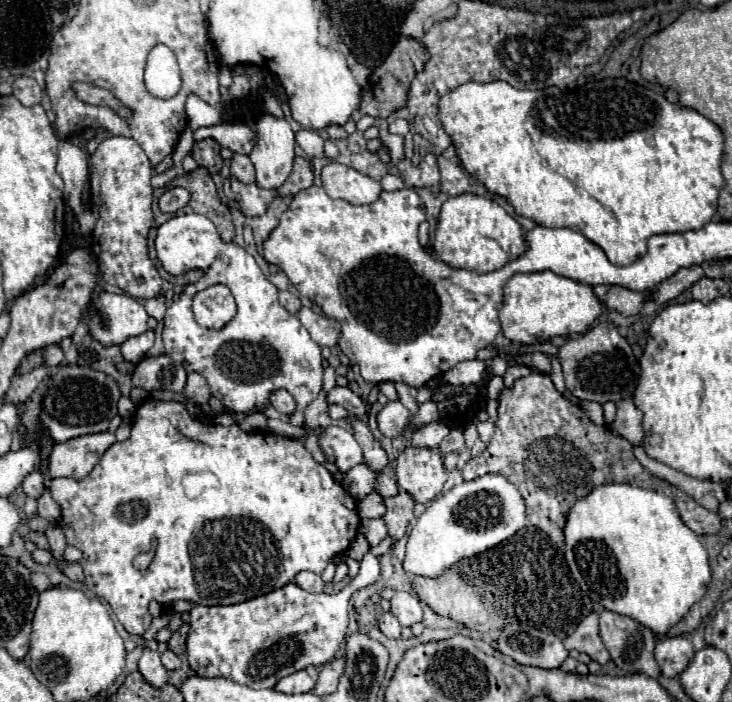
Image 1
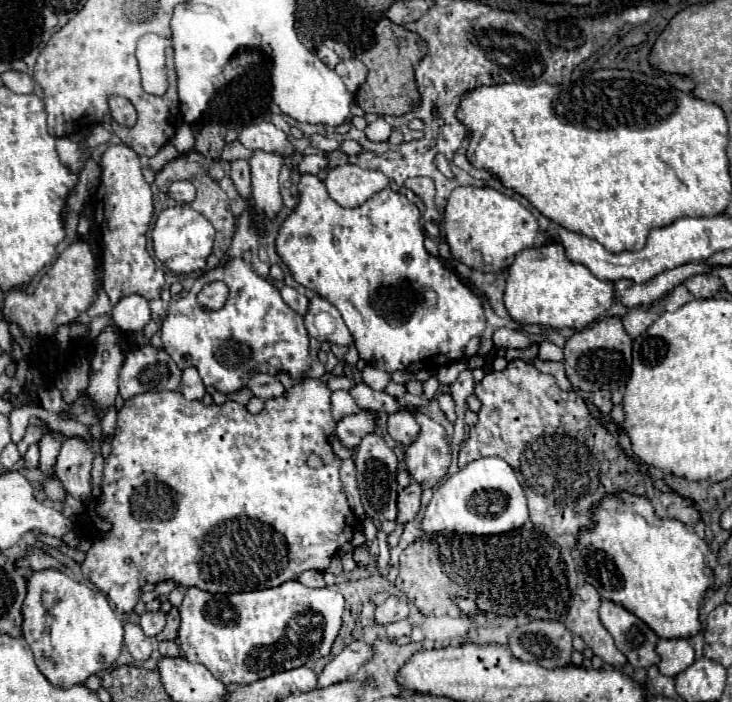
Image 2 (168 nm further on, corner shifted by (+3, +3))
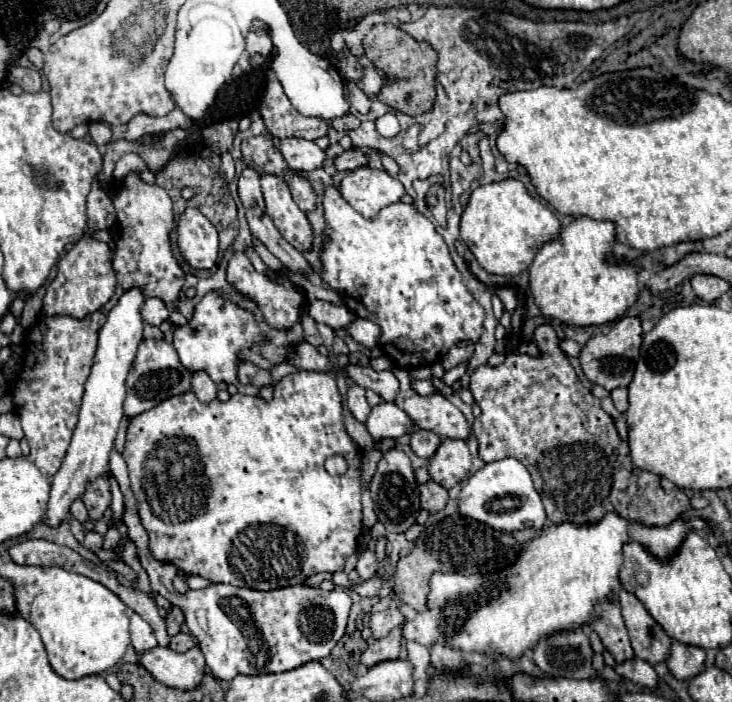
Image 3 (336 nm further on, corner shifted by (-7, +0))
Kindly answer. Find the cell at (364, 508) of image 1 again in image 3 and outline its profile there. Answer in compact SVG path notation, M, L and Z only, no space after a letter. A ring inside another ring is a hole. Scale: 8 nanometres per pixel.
M391 448L391 450L383 452L369 490L371 490L373 504L375 504L375 514L389 532L405 532L409 526L415 524L415 518L421 510L419 490L417 490L417 482L413 476L411 460L403 450Z

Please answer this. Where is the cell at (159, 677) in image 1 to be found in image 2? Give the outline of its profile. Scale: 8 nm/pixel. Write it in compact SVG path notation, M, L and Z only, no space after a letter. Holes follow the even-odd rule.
M127 621L123 627L125 627L125 639L123 639L123 643L125 643L127 651L133 655L133 659L137 659L137 661L149 659L149 655L153 651L151 639L141 631L141 627L137 623Z

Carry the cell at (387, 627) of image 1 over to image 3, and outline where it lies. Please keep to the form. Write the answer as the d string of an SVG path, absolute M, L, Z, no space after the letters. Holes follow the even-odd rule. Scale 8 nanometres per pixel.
M607 514L599 524L551 524L549 528L543 528L541 534L527 544L519 546L519 558L513 566L507 570L501 570L497 574L475 574L475 576L463 576L457 572L451 574L433 574L431 576L431 610L421 612L415 616L415 620L407 622L403 626L403 638L415 640L423 646L431 646L433 642L443 642L449 648L459 648L463 652L481 652L481 654L503 654L509 658L519 658L523 650L533 648L537 640L545 634L577 628L591 620L595 602L611 600L611 594L621 586L619 584L619 568L623 562L621 546L627 540L641 542L651 554L657 558L669 558L679 544L683 542L685 534L689 530L705 530L707 524L701 518L695 518L691 522L673 522L671 526L657 528L657 526L643 526L639 522L627 522L619 514Z

